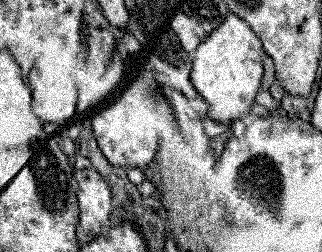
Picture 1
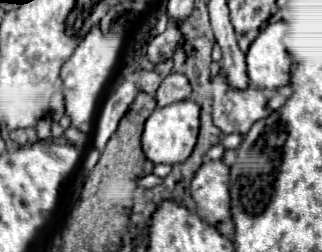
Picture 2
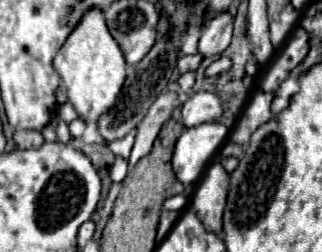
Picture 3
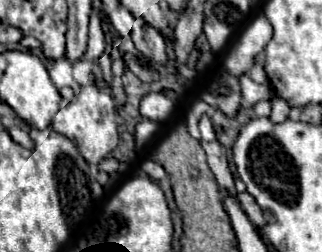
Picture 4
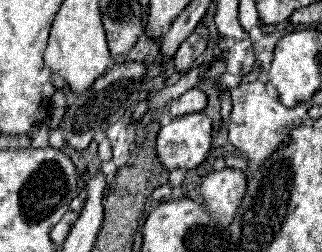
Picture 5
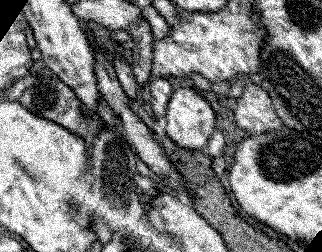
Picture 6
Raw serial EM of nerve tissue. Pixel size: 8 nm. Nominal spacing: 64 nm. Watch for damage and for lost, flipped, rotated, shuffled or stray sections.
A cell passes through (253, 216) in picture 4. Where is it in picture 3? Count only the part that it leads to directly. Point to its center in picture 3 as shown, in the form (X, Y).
(84, 233)

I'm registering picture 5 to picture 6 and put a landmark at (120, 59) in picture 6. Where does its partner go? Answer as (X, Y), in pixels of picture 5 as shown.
(193, 48)

